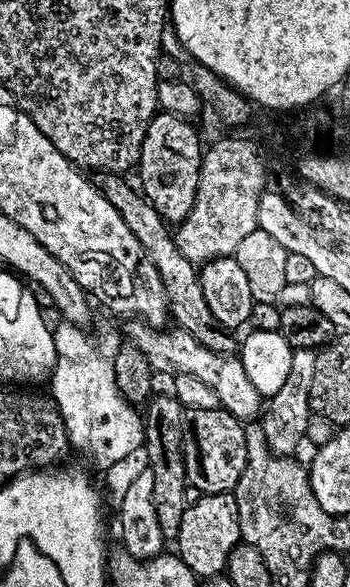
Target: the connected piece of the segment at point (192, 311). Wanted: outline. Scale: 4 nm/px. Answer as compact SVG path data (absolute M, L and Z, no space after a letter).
M106 172L99 179L100 193L120 211L126 226L130 226L134 238L138 238L138 242L142 242L142 250L150 258L150 262L154 262L154 266L158 270L158 278L162 278L162 286L166 290L168 310L175 327L188 332L202 346L212 351L223 354L235 353L238 348L238 340L232 337L235 335L225 328L222 322L214 316L213 311L210 310L209 303L206 302L206 297L203 294L197 265L184 257L182 250L178 250L173 229L168 221L161 218L158 210L154 210L137 189L135 192L124 181L125 177L123 175Z

